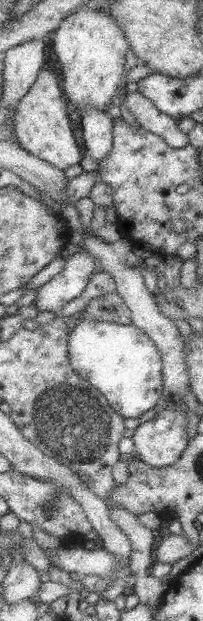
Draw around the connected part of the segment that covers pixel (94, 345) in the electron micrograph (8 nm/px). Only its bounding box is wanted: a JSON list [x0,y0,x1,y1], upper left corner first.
[68,320,165,418]

